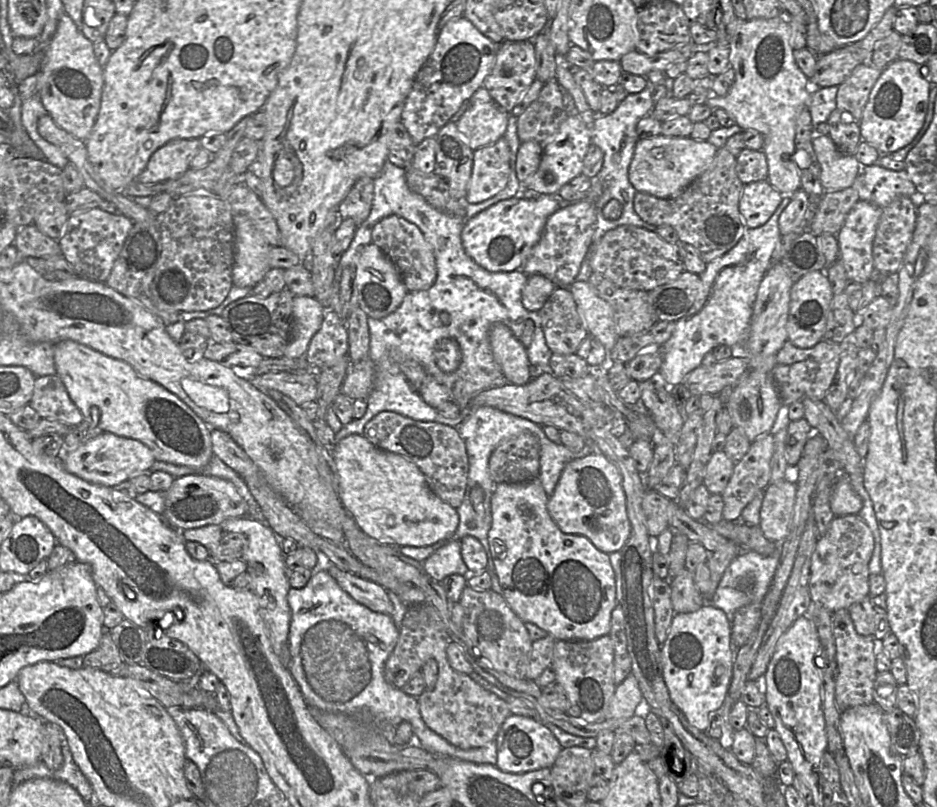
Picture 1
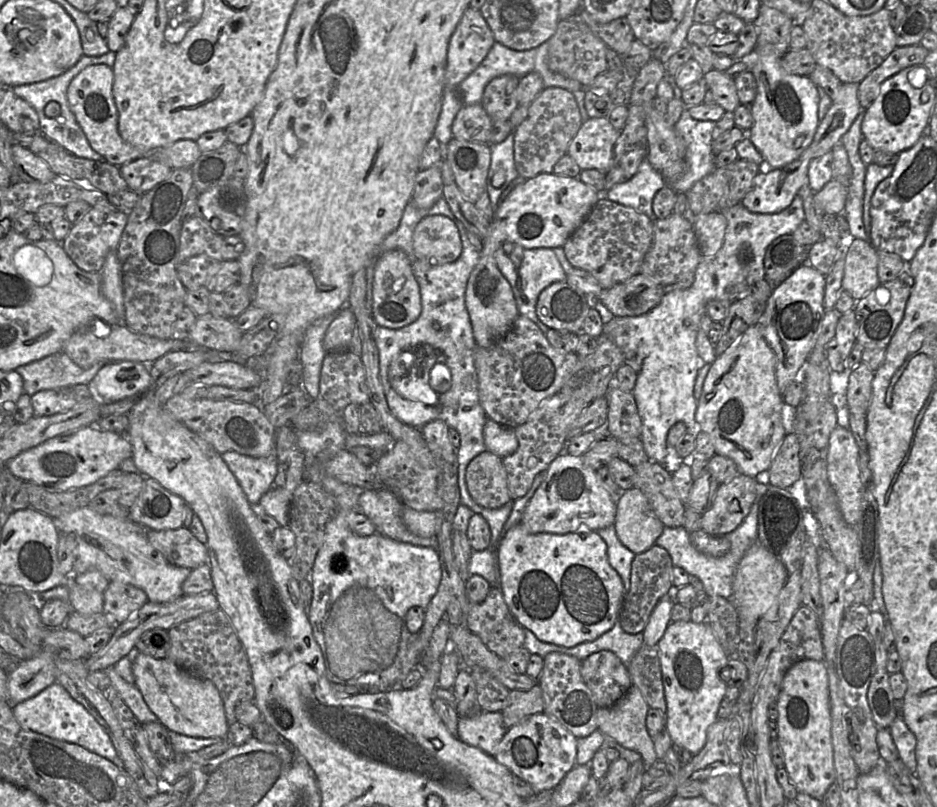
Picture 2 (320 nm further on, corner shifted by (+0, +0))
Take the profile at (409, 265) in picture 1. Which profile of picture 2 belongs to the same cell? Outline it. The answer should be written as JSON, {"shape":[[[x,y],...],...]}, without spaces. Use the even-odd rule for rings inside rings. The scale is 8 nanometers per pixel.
{"shape":[[[441,214],[423,217],[413,232],[413,252],[416,258],[432,265],[455,261],[462,252],[455,223]]]}

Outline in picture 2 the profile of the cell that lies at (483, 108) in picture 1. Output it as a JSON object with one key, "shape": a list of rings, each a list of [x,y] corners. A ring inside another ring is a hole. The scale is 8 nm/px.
{"shape":[[[482,104],[462,107],[451,126],[454,138],[468,142],[488,144],[493,128],[493,121]]]}

